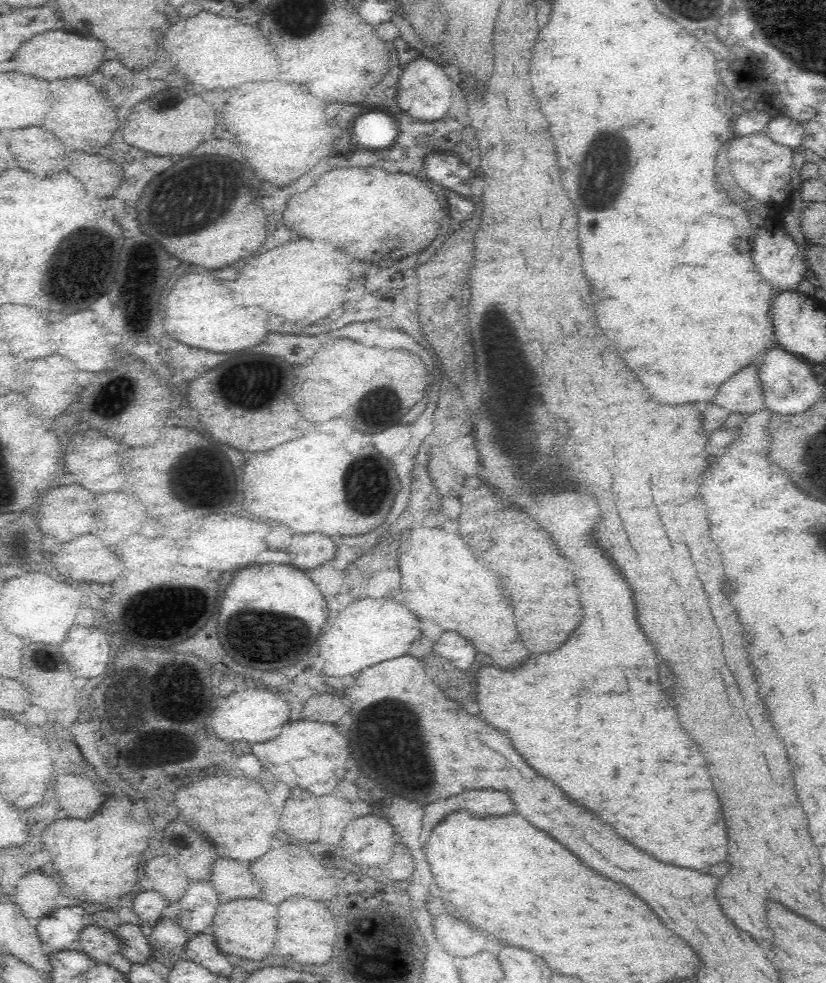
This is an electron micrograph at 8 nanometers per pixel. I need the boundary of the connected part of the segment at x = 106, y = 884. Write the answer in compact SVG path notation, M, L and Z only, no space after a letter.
M108 798L108 800L102 804L102 808L96 812L96 816L94 816L92 820L88 820L88 822L82 822L82 820L58 820L58 822L54 822L52 826L46 828L46 832L44 832L44 836L41 836L42 840L40 841L42 846L44 846L44 850L50 853L50 861L54 862L53 868L56 870L56 873L58 873L58 877L62 878L60 882L69 890L70 894L84 898L84 902L101 905L108 902L114 903L120 898L130 895L134 892L137 883L141 882L143 864L145 859L152 853L154 847L151 840L148 840L151 826L152 824L150 824L150 820L148 820L148 814L146 814L146 808L144 808L142 802L132 802L132 800L128 800L128 798L120 798L120 800Z

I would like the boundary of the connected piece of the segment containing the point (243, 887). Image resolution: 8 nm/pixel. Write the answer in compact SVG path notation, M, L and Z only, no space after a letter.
M218 860L214 864L214 878L210 882L220 894L220 904L238 898L254 898L256 882L248 870L244 870L236 860Z

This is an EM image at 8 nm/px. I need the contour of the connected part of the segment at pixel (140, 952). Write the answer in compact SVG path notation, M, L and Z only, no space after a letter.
M130 923L121 924L115 931L120 945L120 953L132 964L153 964L153 949L147 939L147 931Z

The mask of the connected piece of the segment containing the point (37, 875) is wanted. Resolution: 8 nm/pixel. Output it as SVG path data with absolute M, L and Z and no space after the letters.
M30 872L18 882L15 901L21 912L33 922L48 918L47 913L59 908L59 886L43 872Z

